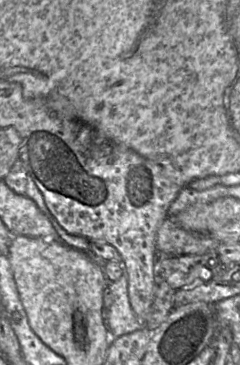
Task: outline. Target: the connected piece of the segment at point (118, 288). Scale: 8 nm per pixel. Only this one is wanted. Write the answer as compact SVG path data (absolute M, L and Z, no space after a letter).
M122 269L123 273L118 281L110 280L104 273L105 284L109 286L113 293L113 303L106 313L107 328L112 341L122 335L142 329L143 322L134 313L128 292L129 277L127 269Z

